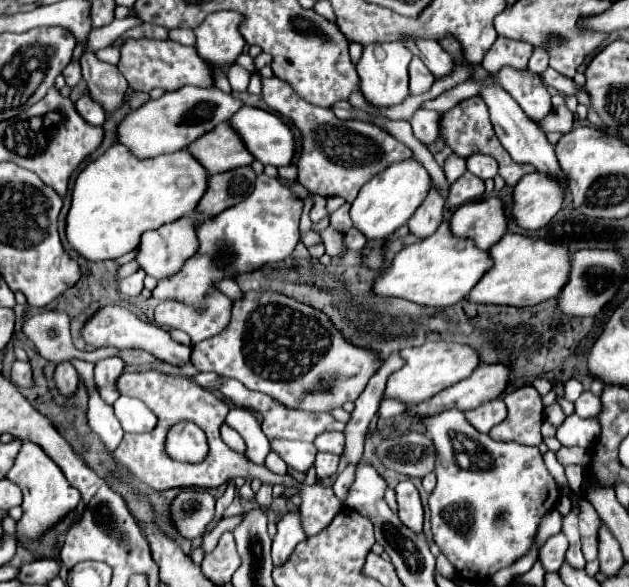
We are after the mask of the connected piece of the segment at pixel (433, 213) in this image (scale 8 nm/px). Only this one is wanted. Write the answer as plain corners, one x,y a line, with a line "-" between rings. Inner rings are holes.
433,183
427,197
423,199
423,203
417,207
417,211
413,213
413,217
409,219
409,231
413,235
417,235
419,239
425,239
429,235
433,235
439,227
439,223
443,221
443,207
445,207
445,199
439,193
437,185

